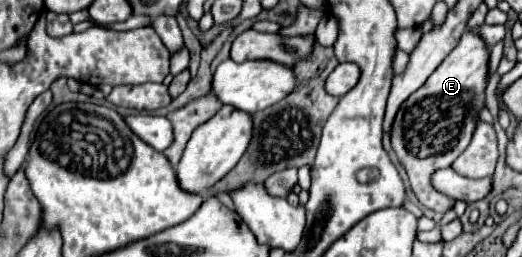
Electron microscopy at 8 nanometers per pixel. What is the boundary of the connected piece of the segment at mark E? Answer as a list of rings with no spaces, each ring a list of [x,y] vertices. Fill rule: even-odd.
[[[466,31],[452,53],[428,77],[428,81],[418,91],[414,91],[408,101],[402,103],[394,119],[392,147],[406,167],[412,191],[416,193],[418,201],[432,211],[446,213],[456,203],[456,199],[446,197],[432,187],[432,173],[450,167],[458,155],[464,153],[472,139],[480,111],[486,107],[484,91],[488,85],[488,61],[490,49],[484,39],[480,39],[476,31]]]

